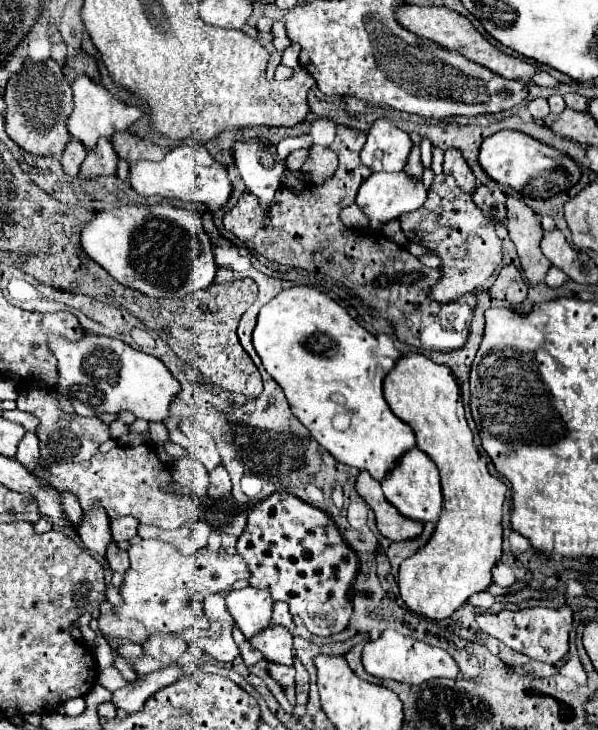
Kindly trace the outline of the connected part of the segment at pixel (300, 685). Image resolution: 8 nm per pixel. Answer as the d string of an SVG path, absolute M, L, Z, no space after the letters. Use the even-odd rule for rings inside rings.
M295 658L295 670L297 670L297 680L295 680L295 690L297 690L297 704L305 706L307 698L309 698L309 674L305 670L305 666Z

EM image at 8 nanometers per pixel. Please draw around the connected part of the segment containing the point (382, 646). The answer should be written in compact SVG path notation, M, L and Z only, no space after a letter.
M385 630L375 642L367 642L361 654L361 662L367 674L381 680L395 680L411 686L419 686L431 678L455 678L459 668L447 650L429 646L411 636L403 636L395 630Z

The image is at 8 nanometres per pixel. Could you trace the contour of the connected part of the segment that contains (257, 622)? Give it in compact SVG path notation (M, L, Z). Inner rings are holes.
M253 586L231 590L227 594L227 608L233 614L239 630L247 640L265 630L271 622L271 596L265 590L255 590Z

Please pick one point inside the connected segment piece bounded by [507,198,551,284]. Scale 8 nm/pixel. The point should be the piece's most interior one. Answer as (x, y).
(524, 227)

